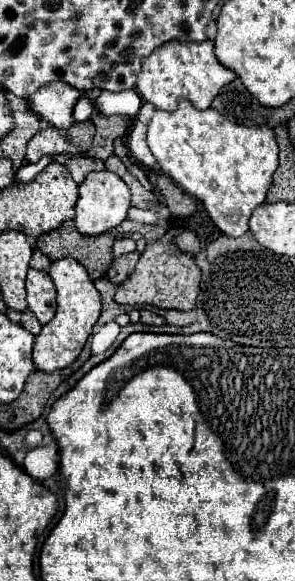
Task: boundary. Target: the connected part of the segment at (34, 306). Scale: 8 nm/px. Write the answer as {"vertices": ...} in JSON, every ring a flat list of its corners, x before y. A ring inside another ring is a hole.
{"vertices":[[30,268,26,276,26,292,28,292,28,308,40,320,40,324,46,324,50,318,54,318,56,288,46,272]]}

